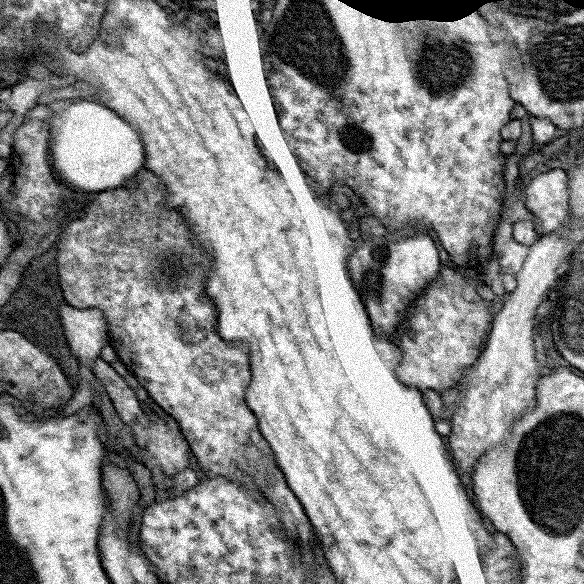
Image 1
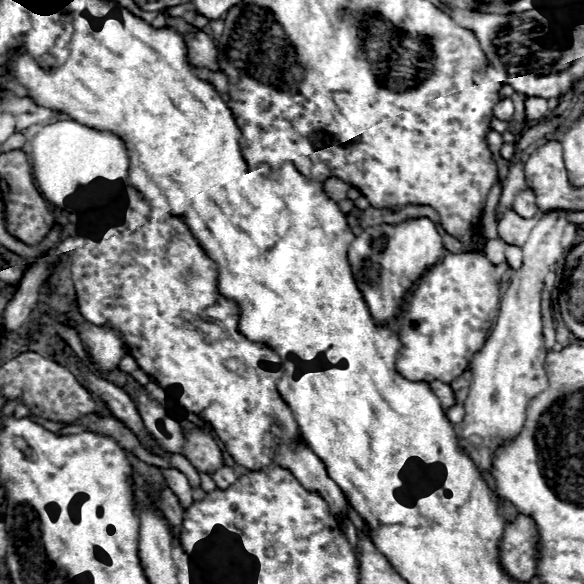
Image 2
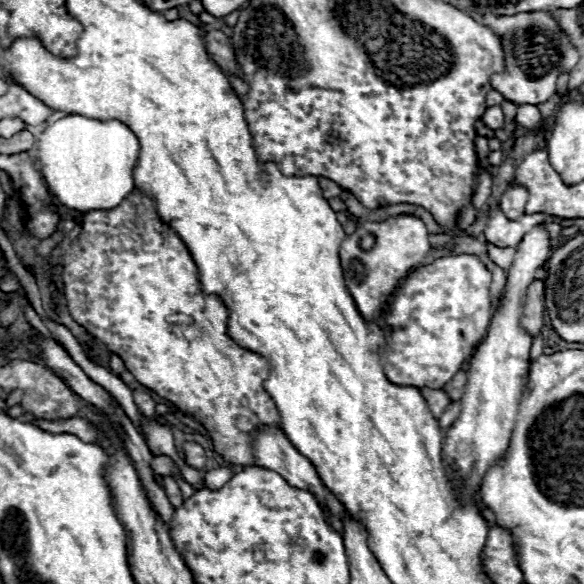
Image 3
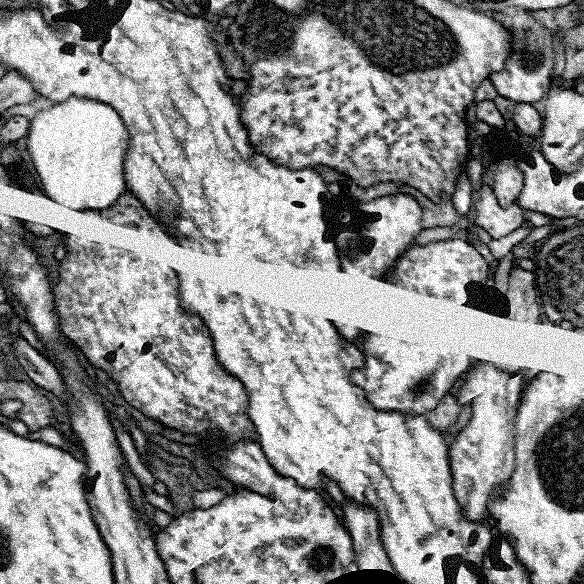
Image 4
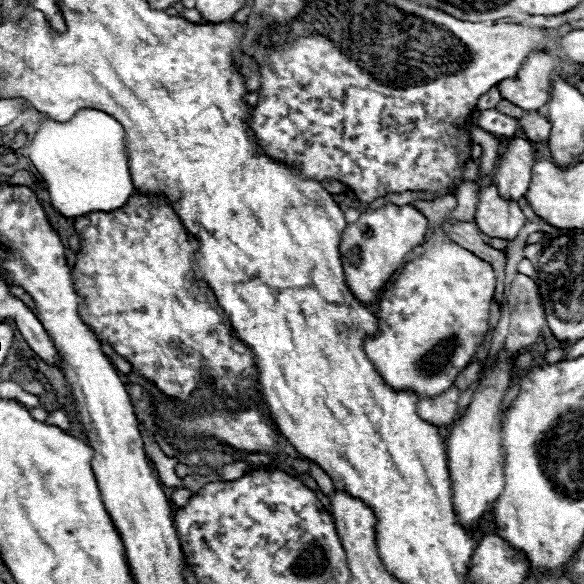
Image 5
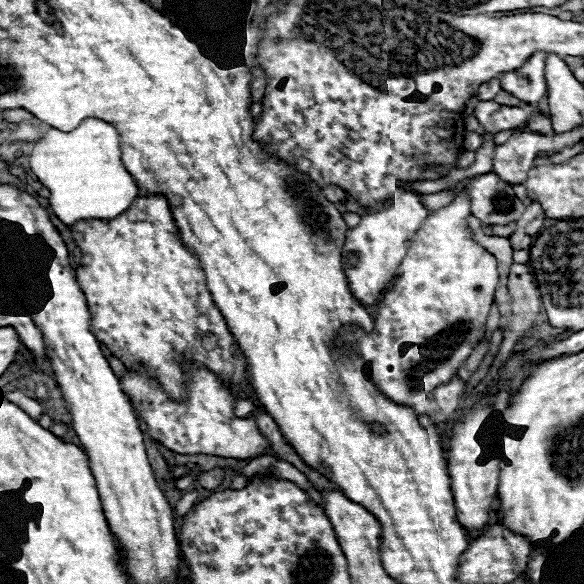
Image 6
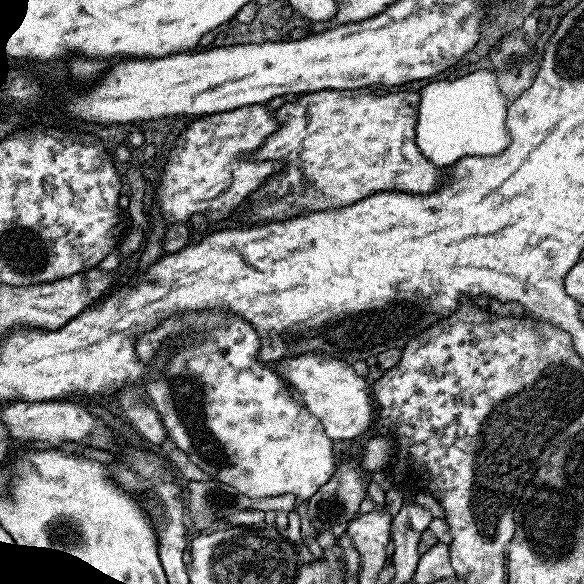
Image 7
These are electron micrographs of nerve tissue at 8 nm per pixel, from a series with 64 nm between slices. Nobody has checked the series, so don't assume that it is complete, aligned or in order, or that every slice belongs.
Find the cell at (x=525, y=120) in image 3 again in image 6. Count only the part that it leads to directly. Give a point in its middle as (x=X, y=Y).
(x=542, y=125)

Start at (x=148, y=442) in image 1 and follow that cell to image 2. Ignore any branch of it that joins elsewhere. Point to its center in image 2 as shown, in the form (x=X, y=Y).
(x=200, y=448)

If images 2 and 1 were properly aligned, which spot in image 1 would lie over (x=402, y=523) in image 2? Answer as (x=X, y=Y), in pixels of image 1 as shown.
(x=357, y=541)

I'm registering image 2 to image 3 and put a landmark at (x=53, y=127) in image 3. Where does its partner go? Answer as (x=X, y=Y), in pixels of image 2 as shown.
(x=43, y=131)

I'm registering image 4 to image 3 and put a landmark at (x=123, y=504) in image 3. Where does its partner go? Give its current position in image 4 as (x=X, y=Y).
(x=110, y=521)

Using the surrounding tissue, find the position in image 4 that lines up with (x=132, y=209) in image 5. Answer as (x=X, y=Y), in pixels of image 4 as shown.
(x=124, y=208)

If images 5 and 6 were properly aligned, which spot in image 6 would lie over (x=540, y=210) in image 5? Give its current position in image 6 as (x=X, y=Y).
(x=539, y=202)

